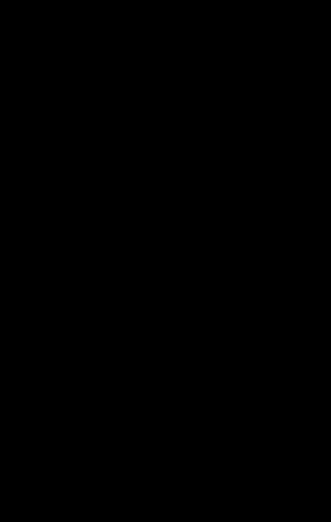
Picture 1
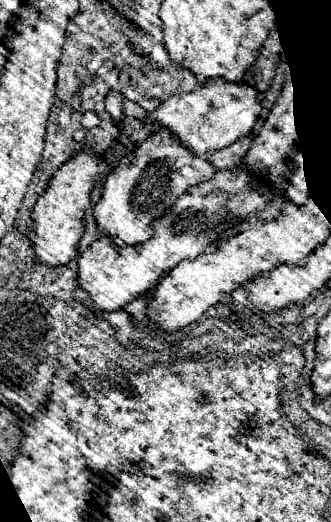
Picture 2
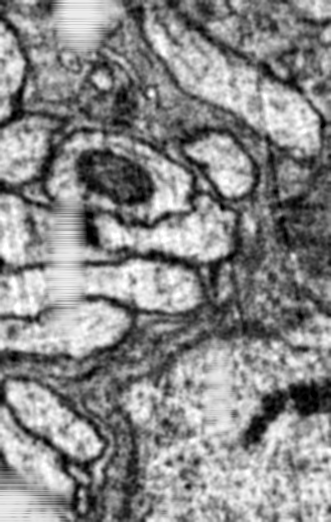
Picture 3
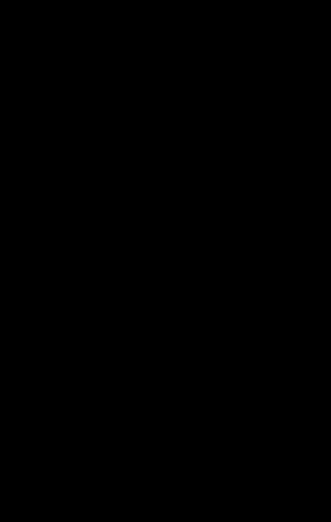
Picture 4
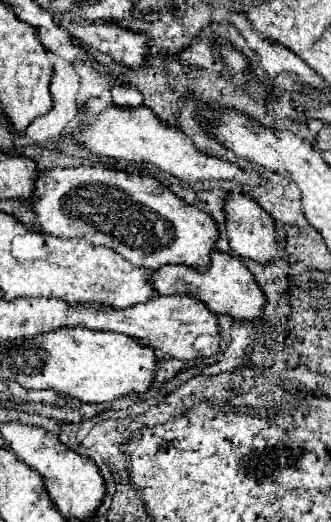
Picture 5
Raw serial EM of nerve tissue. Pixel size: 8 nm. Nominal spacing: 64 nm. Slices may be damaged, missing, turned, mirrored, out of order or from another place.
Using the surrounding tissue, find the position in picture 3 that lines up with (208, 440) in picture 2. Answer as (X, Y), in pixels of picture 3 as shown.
(207, 421)

